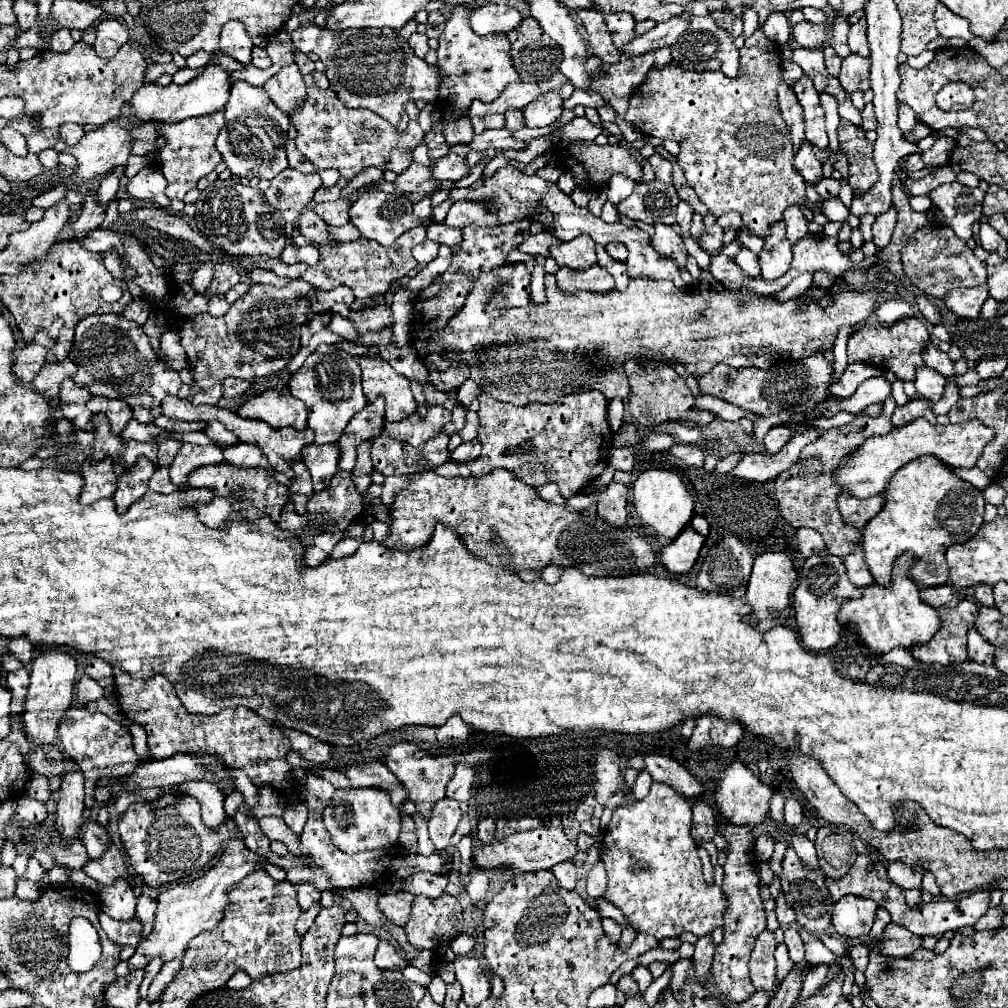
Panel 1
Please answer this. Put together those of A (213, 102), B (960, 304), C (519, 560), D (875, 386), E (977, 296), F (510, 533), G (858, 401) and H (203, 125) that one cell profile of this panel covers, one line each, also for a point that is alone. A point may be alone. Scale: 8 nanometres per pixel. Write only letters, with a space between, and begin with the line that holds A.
A
B E
C F
D G
H

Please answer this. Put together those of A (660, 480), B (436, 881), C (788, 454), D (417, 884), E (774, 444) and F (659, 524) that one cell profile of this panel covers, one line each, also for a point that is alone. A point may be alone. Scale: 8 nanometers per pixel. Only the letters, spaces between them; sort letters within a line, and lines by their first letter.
A F
B D
C
E

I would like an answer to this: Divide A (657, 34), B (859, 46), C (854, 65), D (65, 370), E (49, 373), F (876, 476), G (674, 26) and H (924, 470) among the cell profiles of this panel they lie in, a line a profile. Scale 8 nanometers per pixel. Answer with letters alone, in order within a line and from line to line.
A G
B
C
D E
F
H

